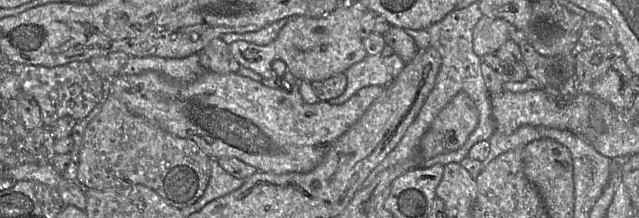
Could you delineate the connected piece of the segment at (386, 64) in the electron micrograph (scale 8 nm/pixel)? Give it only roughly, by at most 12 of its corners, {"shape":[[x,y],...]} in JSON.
{"shape":[[395,53],[367,55],[345,71],[343,104],[364,87],[385,87],[405,64]]}

